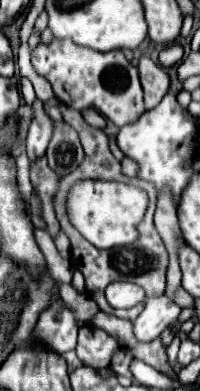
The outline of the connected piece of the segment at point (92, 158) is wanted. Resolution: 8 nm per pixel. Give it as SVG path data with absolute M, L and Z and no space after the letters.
M60 104L60 112L64 116L64 122L70 124L78 132L86 158L76 172L60 178L58 192L66 192L70 188L70 184L74 184L80 178L106 178L106 180L126 182L126 176L120 170L120 162L108 150L108 136L100 128L88 126L84 122L82 114L74 108Z

